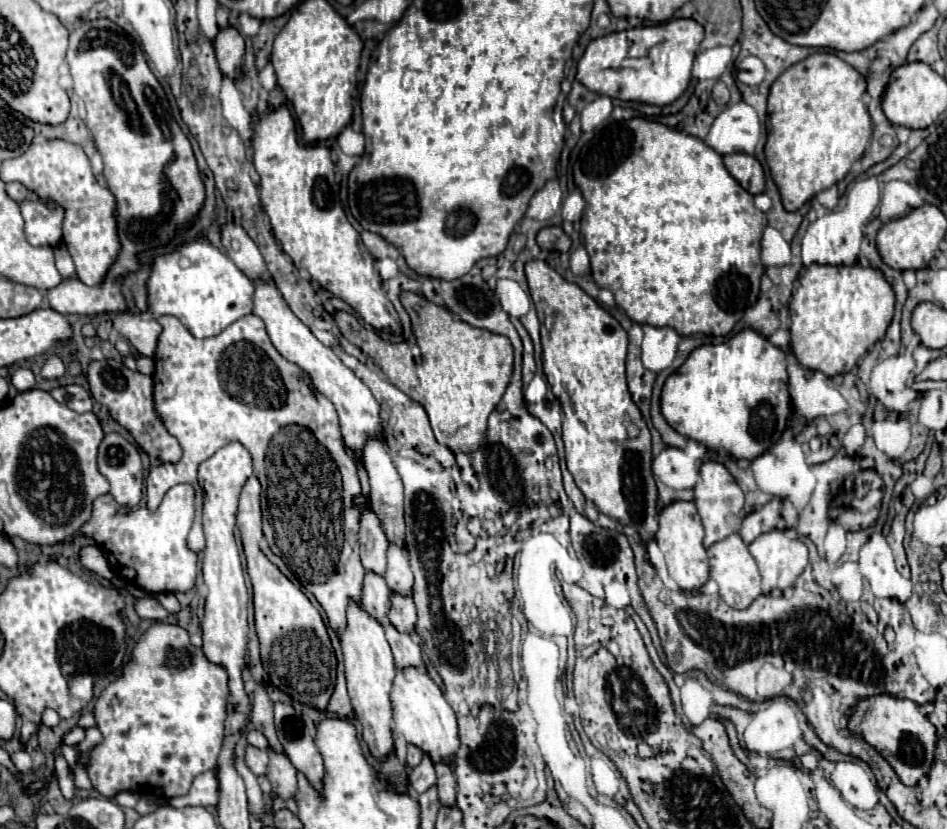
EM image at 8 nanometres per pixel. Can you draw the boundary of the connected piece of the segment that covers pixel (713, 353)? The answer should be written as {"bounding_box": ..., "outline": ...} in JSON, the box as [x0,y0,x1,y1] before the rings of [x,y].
{"bounding_box":[662,330,790,460],"outline":[[[742,330],[724,344],[698,346],[688,360],[668,376],[662,388],[662,414],[682,436],[698,440],[708,448],[724,448],[738,460],[754,460],[766,452],[784,432],[790,412],[786,354],[756,330]]]}

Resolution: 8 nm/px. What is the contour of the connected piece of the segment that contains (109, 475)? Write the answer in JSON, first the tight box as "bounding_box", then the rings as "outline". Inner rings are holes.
{"bounding_box":[98,434,144,508],"outline":[[[106,434],[98,450],[98,470],[110,484],[110,494],[122,508],[136,508],[142,498],[144,468],[140,452],[120,434]]]}

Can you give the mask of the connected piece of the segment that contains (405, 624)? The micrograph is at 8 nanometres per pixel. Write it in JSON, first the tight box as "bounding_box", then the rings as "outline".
{"bounding_box":[388,596,418,634],"outline":[[[392,596],[392,612],[388,614],[388,618],[398,632],[412,634],[416,630],[416,620],[418,620],[412,598],[410,596]]]}

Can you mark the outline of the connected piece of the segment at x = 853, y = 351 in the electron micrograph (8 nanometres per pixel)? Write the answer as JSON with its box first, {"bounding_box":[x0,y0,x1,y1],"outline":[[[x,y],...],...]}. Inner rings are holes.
{"bounding_box":[790,266,894,376],"outline":[[[808,266],[790,300],[790,338],[796,358],[804,368],[816,368],[826,376],[850,372],[876,342],[884,340],[894,316],[894,302],[890,282],[874,266]]]}

